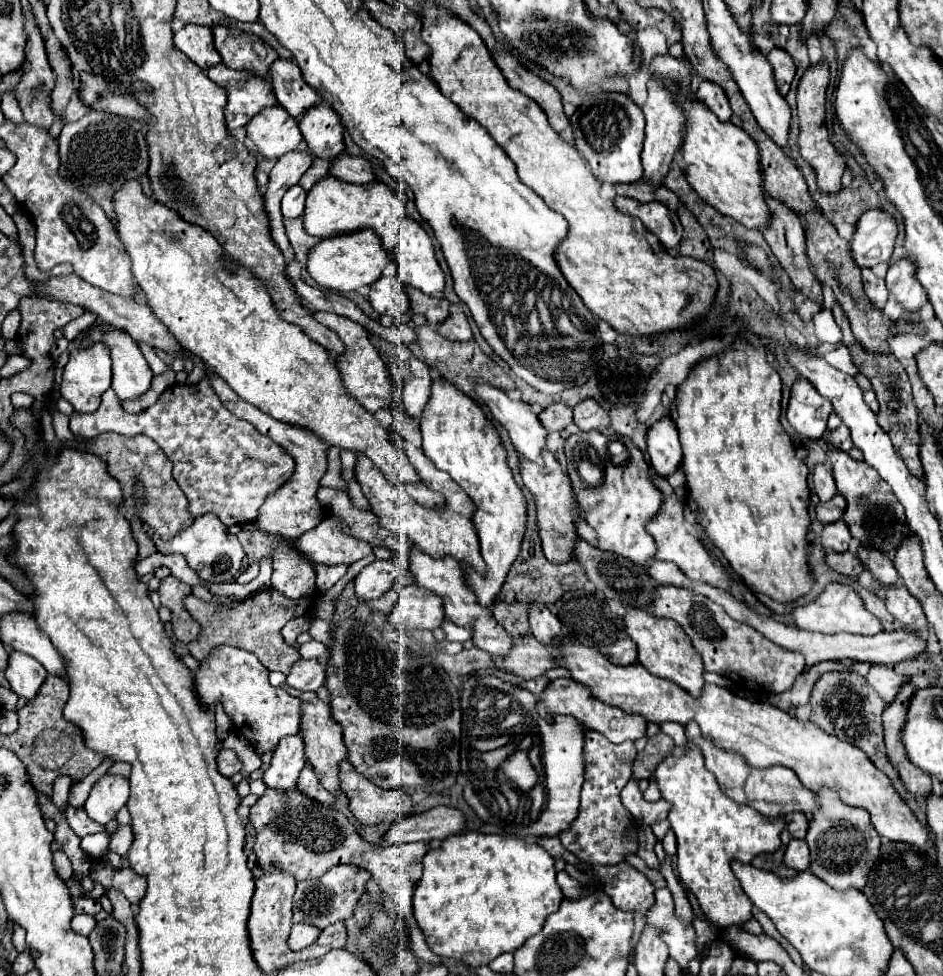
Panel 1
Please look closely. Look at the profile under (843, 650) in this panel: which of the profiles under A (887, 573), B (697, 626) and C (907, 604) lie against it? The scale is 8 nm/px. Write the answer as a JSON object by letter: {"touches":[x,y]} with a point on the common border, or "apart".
{"A":"apart","B":{"touches":[735,619]},"C":{"touches":[911,631]}}

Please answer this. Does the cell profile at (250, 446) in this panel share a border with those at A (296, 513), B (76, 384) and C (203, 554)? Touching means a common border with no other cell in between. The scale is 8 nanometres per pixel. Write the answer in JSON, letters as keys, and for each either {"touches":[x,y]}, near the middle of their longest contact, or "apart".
{"A":{"touches":[261,434]},"B":{"touches":[97,407]},"C":{"touches":[214,515]}}

